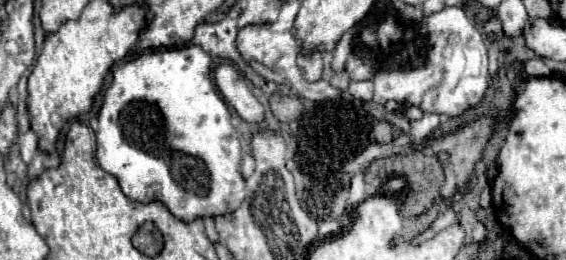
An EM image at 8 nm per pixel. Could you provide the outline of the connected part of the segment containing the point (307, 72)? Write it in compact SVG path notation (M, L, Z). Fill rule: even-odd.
M312 49L310 53L298 55L298 67L306 81L318 81L322 79L322 53L318 49Z

